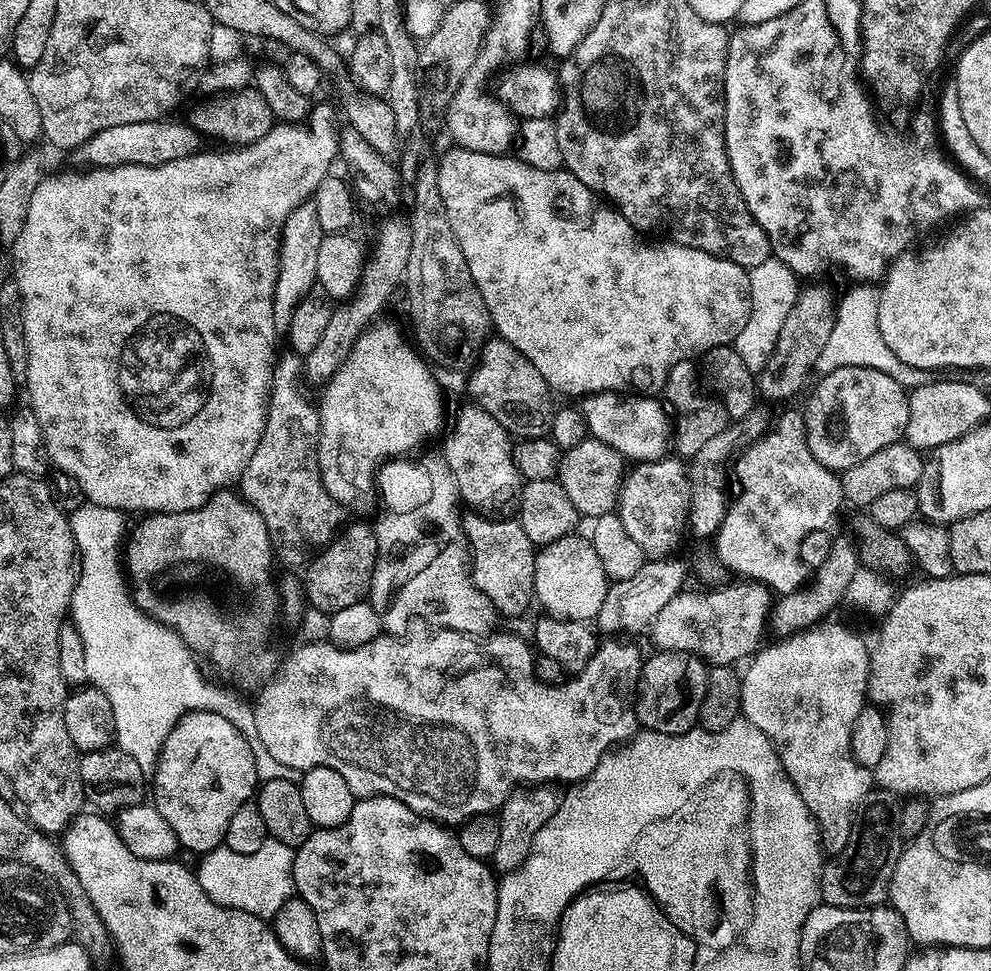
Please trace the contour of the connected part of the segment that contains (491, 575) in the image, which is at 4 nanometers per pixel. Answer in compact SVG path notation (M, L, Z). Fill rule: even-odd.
M468 510L463 513L462 523L464 525L464 536L468 540L468 547L470 549L470 567L472 570L472 580L478 586L478 590L482 590L482 594L486 594L486 598L490 598L490 602L496 607L497 613L501 617L504 616L520 616L528 607L533 607L534 604L534 562L536 561L536 553L538 551L537 545L530 542L530 538L526 538L526 530L522 530L519 519L512 518L512 520L496 520L500 518L493 518L488 514L481 514L475 510Z

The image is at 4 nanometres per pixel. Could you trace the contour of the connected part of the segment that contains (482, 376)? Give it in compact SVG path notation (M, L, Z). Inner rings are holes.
M489 338L468 377L468 392L472 395L469 397L481 408L485 408L513 437L534 440L547 437L551 433L553 389L548 387L542 374L534 370L534 362L514 350L510 342Z

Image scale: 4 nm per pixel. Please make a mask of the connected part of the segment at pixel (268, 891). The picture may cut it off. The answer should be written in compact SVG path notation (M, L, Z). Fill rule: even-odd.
M269 838L259 850L254 850L254 854L234 854L234 850L223 846L213 852L205 852L199 857L200 865L195 865L194 871L202 890L218 906L246 910L246 914L271 921L278 910L293 899L295 857L295 851L290 846Z

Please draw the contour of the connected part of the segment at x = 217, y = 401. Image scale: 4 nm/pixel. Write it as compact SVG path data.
M320 108L311 109L306 125L273 123L272 128L262 138L252 144L232 146L228 152L207 152L201 150L193 156L178 158L178 162L166 162L162 166L114 166L113 168L89 167L89 172L60 172L57 176L45 175L44 181L34 190L34 198L30 198L30 210L26 214L26 223L22 225L22 234L11 241L12 272L14 283L20 291L20 304L24 308L24 333L26 334L26 354L28 355L28 369L26 370L26 387L28 387L27 407L32 409L34 418L38 418L38 426L42 426L42 438L48 451L49 461L56 464L68 476L76 479L78 487L84 491L83 499L89 504L106 506L125 514L140 512L139 514L159 514L162 512L189 512L201 508L216 492L231 489L246 470L254 450L258 450L258 442L262 438L262 430L266 426L268 417L268 396L272 392L272 375L278 363L276 356L276 340L278 334L274 330L274 286L278 282L278 266L280 265L280 235L282 226L298 206L309 203L318 190L318 182L326 178L332 171L332 163L338 160L338 132L328 125L324 112Z

